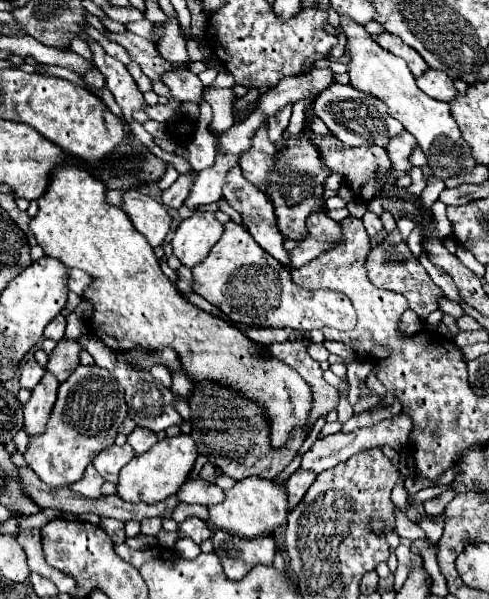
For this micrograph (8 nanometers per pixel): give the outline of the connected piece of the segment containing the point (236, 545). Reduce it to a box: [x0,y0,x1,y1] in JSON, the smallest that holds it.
[213,531,275,581]

